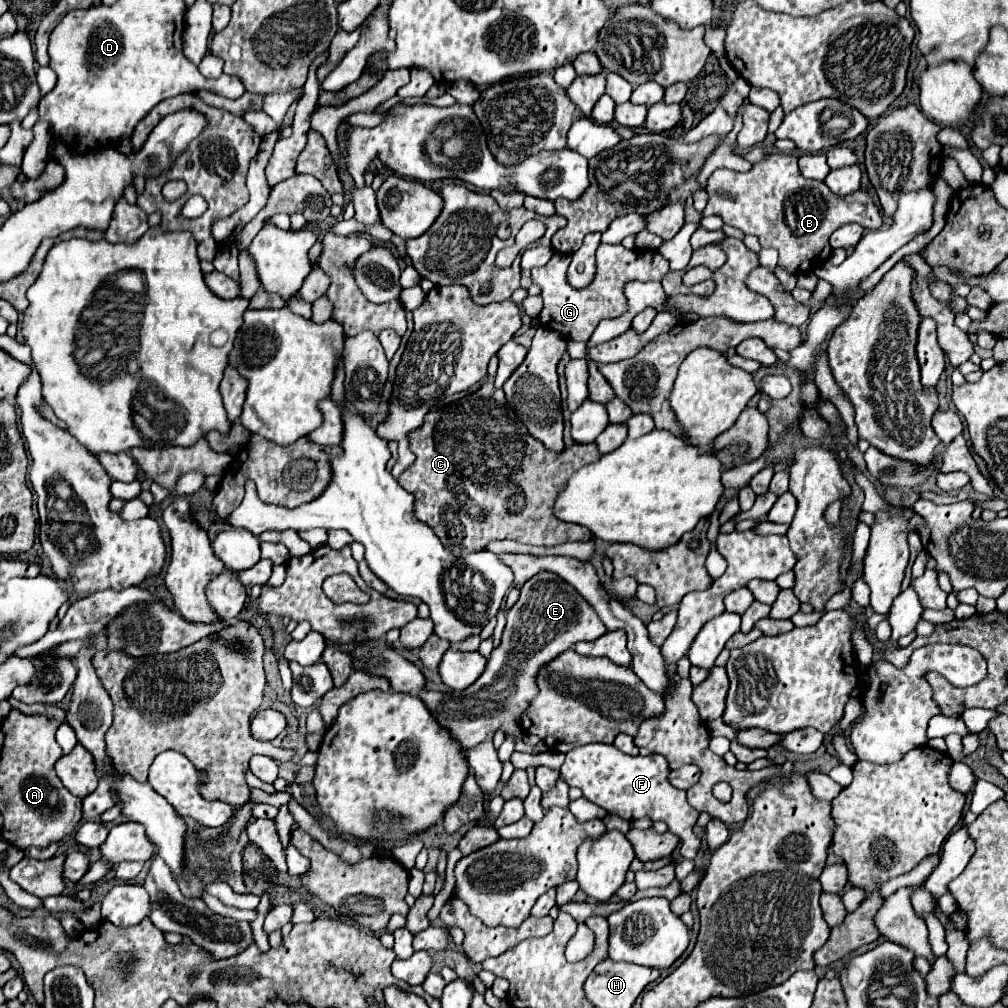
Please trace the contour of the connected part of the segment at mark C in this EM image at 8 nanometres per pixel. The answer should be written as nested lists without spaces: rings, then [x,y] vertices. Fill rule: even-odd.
[[[492,381],[470,395],[464,395],[450,405],[430,411],[424,425],[410,433],[410,445],[416,461],[398,477],[398,483],[414,495],[414,515],[426,523],[442,541],[442,545],[458,555],[484,549],[490,541],[512,539],[528,545],[562,545],[568,541],[590,541],[592,533],[580,525],[560,523],[552,515],[554,497],[566,487],[570,473],[576,473],[582,465],[596,463],[600,459],[596,443],[566,447],[560,453],[552,453],[538,439],[534,439],[526,425],[516,417],[514,409],[506,403],[504,391],[496,389]]]

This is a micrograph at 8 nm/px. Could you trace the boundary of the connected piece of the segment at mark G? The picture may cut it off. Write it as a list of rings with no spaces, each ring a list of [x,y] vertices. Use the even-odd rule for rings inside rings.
[[[600,245],[596,253],[596,265],[598,273],[592,285],[586,289],[572,289],[566,285],[566,269],[570,265],[570,255],[554,253],[552,259],[538,269],[532,269],[532,281],[542,287],[542,299],[544,309],[540,313],[540,323],[548,329],[556,329],[566,339],[588,343],[590,335],[594,333],[596,325],[602,319],[614,319],[626,313],[628,303],[622,293],[622,287],[630,279],[638,281],[660,281],[668,273],[668,261],[658,251],[626,251],[622,245]],[[640,275],[640,277],[638,277]]]

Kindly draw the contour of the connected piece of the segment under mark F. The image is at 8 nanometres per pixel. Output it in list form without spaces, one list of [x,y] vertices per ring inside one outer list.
[[[604,743],[574,747],[572,751],[566,753],[566,761],[560,767],[560,775],[570,787],[582,789],[582,797],[606,809],[608,813],[614,813],[626,821],[634,821],[640,817],[664,821],[668,829],[680,837],[682,857],[696,859],[700,851],[700,839],[692,833],[692,827],[696,825],[700,813],[686,801],[686,791],[674,789],[666,781],[668,773],[670,769],[662,755],[630,757],[618,751],[614,745]]]

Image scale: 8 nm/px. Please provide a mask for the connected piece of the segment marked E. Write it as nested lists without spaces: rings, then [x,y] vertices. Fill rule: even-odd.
[[[538,573],[528,579],[520,591],[520,599],[508,611],[506,629],[500,647],[492,651],[484,673],[464,691],[428,691],[422,689],[416,695],[436,721],[450,733],[450,737],[462,747],[472,749],[482,741],[490,741],[496,729],[516,735],[516,751],[540,754],[548,751],[543,741],[531,747],[522,741],[522,729],[518,729],[518,717],[522,709],[534,699],[538,687],[534,687],[534,673],[558,657],[558,653],[574,647],[578,641],[594,641],[608,629],[602,625],[598,613],[584,601],[584,597],[554,573]]]

